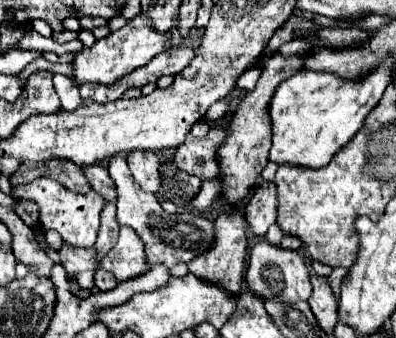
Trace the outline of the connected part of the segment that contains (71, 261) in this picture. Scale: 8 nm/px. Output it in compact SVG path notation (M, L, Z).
M62 244L60 250L60 264L66 268L70 276L76 276L82 270L96 270L98 264L94 260L94 248L78 248L70 244Z

